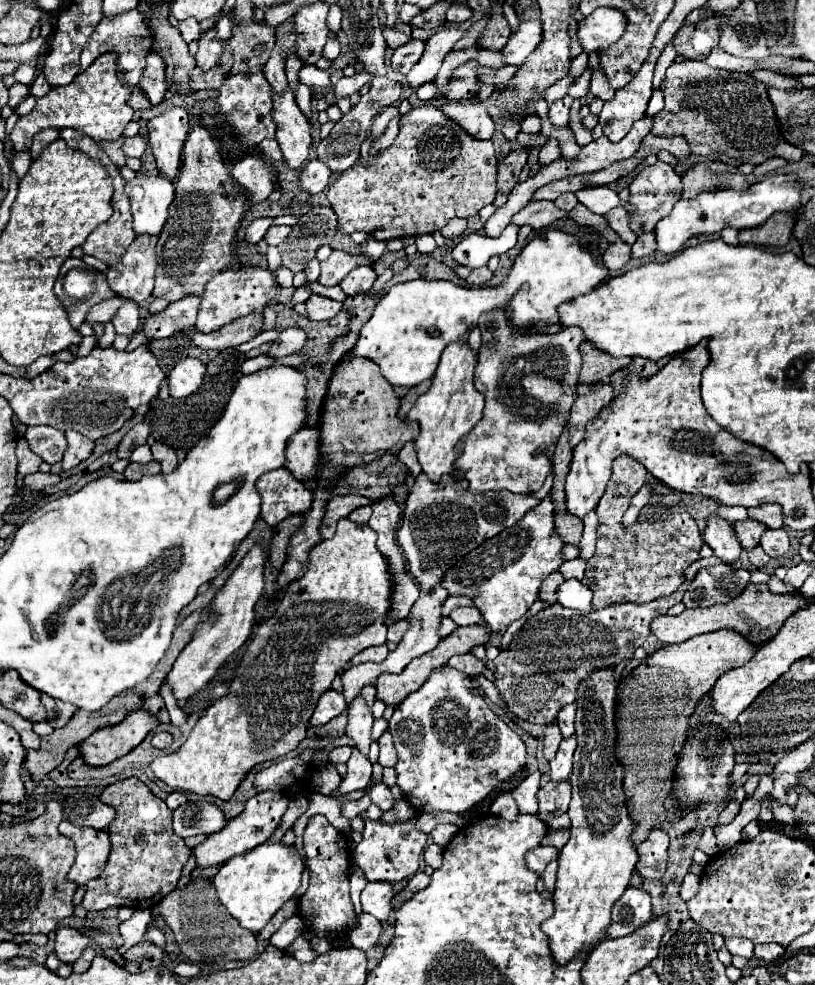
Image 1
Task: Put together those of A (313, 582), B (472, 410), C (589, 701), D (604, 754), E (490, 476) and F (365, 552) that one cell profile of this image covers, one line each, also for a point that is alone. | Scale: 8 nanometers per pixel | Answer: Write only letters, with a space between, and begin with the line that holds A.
A F
B
C D
E

